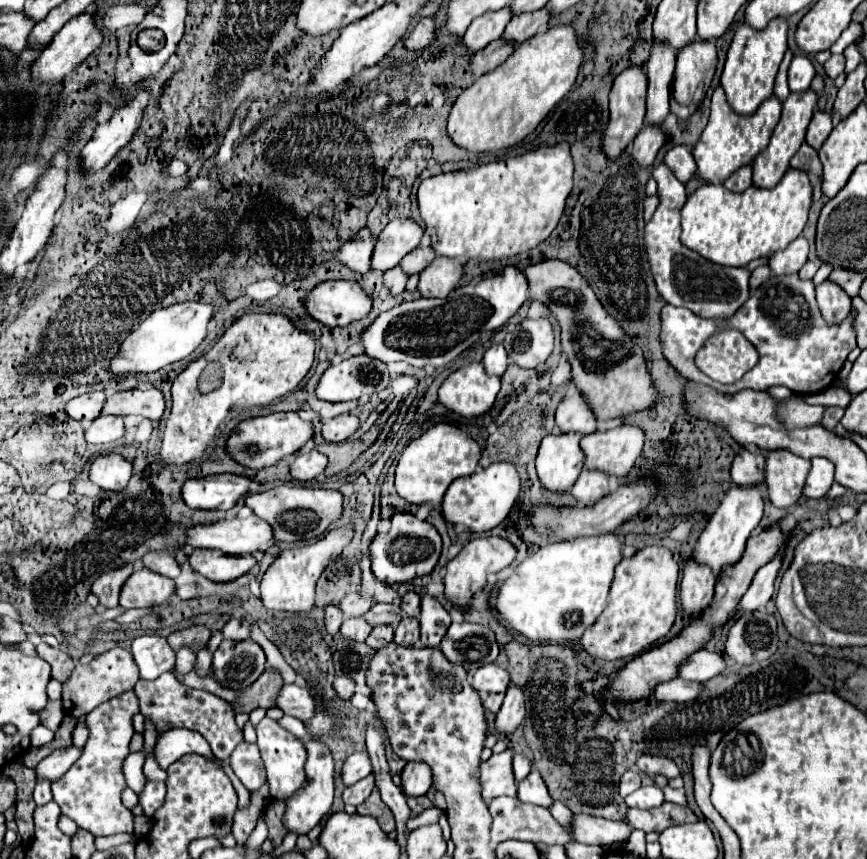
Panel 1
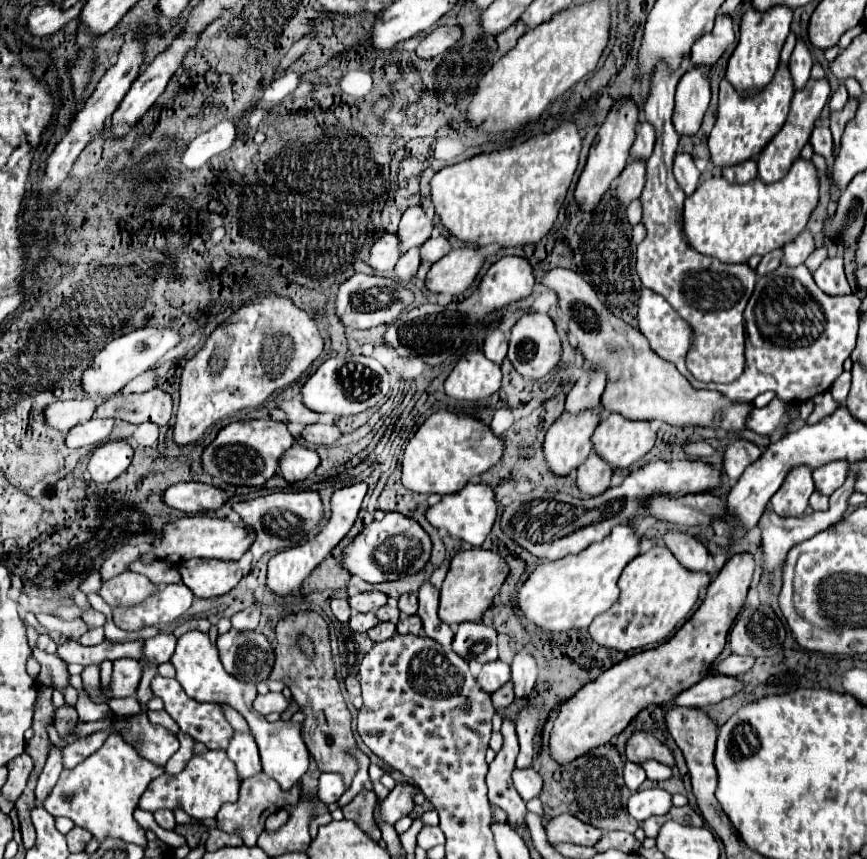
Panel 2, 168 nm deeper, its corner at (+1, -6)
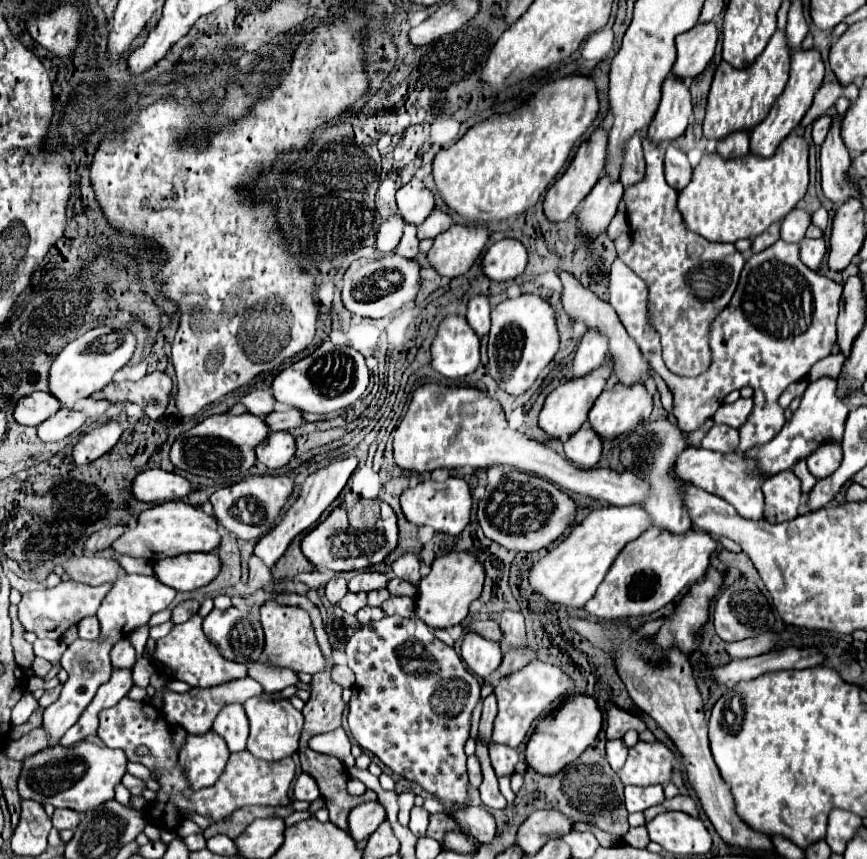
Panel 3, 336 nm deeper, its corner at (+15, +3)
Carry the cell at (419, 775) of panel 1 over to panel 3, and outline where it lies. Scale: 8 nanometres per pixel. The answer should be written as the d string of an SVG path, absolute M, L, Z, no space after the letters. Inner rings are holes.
M379 800L363 802L355 806L349 814L349 834L355 838L355 842L361 842L369 838L385 818L387 814Z

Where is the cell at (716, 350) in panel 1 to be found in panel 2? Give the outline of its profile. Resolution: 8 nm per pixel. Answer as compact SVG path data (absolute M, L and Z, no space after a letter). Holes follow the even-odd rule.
M689 57L683 59L681 69L669 71L657 67L651 83L651 93L645 101L645 121L655 129L655 149L647 161L647 185L641 193L643 217L641 223L647 229L647 237L637 247L637 275L641 283L655 293L663 295L667 303L689 323L693 329L693 345L687 353L687 369L691 375L705 383L731 383L743 373L745 365L745 329L743 311L753 293L757 273L747 263L731 265L721 263L715 257L705 257L691 249L683 235L683 201L685 193L679 189L673 177L673 157L677 151L679 135L673 129L673 95L677 81L691 69Z

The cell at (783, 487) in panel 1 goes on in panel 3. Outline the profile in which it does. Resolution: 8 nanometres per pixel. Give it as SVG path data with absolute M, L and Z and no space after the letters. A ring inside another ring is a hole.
M779 472L763 482L765 494L765 520L771 524L787 522L799 516L801 504L801 482L791 472Z

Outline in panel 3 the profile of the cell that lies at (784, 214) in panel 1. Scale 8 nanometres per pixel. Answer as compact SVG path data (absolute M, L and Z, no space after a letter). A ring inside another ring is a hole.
M789 134L771 158L747 154L745 158L723 160L719 154L705 154L693 170L691 182L679 192L677 200L677 208L687 224L687 230L709 242L757 238L773 222L781 222L805 196L809 184L807 156L809 146L797 134Z

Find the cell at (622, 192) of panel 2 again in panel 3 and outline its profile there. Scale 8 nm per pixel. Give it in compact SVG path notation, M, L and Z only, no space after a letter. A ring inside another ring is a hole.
M603 174L577 208L577 222L589 238L597 236L601 230L609 226L611 218L617 212L621 196L623 196L623 184Z

